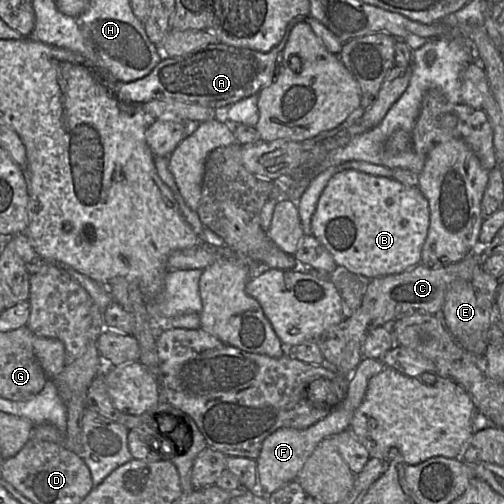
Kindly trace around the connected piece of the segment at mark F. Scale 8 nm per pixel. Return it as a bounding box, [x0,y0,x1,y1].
[256,357,385,495]

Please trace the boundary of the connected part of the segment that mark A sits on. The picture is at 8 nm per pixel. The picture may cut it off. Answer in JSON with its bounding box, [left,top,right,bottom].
[112,16,344,110]

